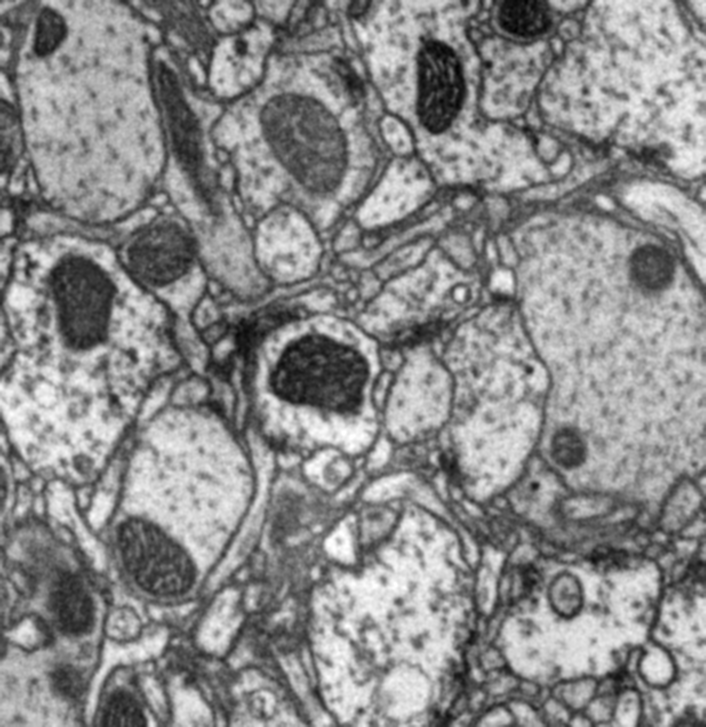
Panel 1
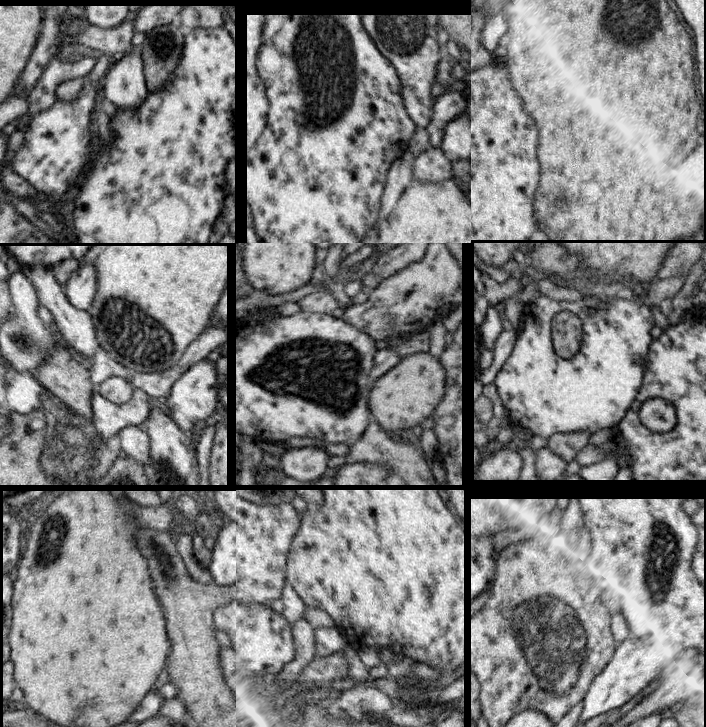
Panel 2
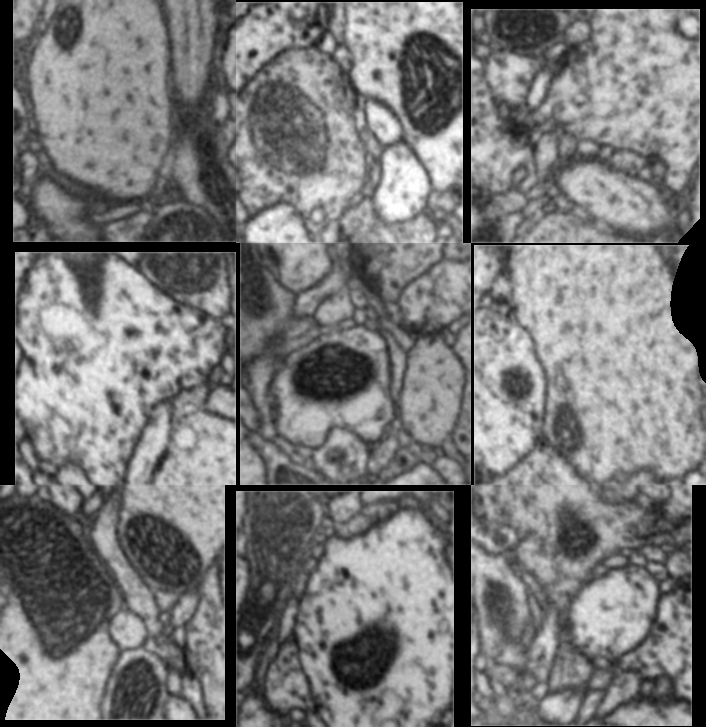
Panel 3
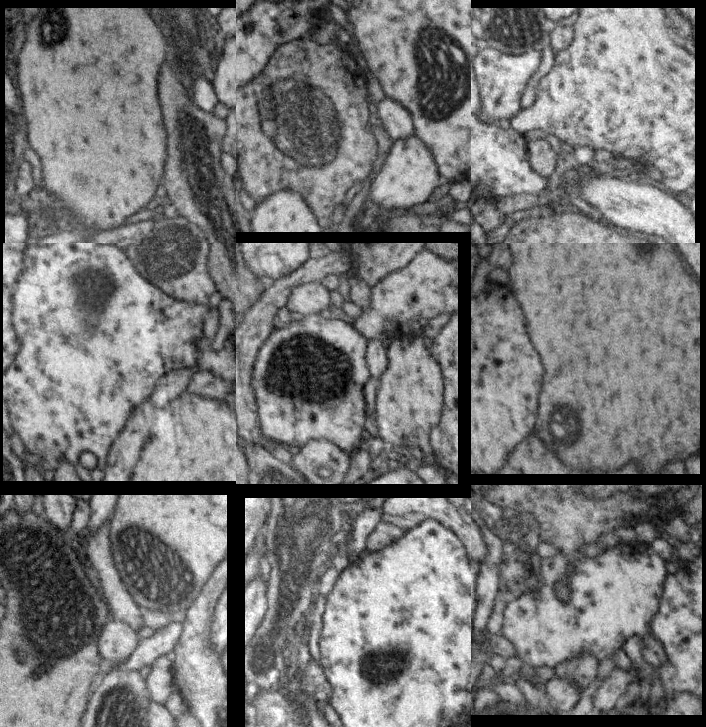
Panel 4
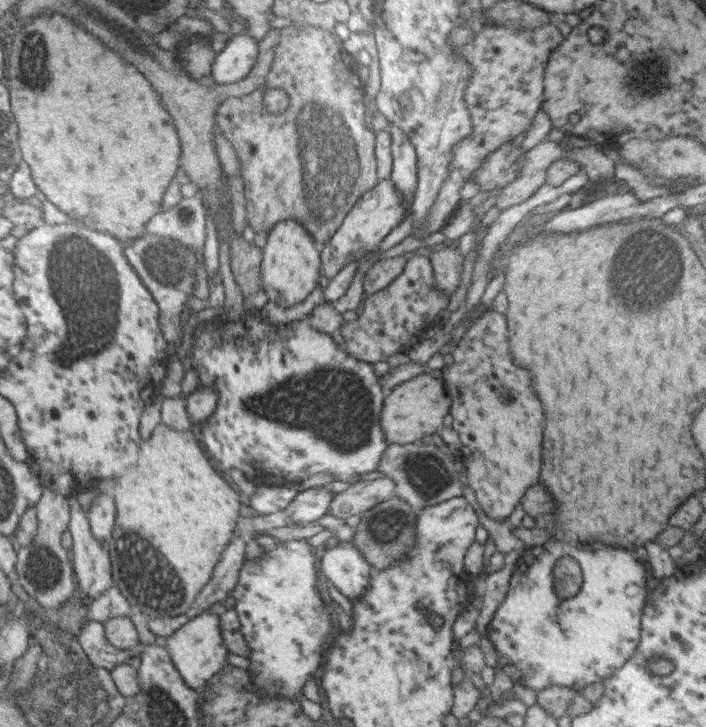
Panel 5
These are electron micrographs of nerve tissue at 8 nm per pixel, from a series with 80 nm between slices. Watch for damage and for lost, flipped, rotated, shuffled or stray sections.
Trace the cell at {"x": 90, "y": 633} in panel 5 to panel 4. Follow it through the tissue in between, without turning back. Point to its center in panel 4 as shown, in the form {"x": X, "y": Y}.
{"x": 165, "y": 641}

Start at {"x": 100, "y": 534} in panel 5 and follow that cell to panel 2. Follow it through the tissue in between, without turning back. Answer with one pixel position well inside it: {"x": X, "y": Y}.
{"x": 81, "y": 289}

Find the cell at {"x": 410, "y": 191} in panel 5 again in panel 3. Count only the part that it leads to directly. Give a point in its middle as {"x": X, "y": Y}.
{"x": 380, "y": 119}

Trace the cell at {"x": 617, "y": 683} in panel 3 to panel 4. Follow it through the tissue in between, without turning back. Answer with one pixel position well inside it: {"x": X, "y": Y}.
{"x": 613, "y": 687}

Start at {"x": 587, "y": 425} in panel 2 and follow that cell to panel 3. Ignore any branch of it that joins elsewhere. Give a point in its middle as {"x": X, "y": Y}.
{"x": 611, "y": 616}

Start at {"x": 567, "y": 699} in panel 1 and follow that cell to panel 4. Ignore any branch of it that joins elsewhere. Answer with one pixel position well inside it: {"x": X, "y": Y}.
{"x": 582, "y": 670}

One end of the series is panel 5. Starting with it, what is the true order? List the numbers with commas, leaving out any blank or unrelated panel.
5, 2, 1, 4, 3

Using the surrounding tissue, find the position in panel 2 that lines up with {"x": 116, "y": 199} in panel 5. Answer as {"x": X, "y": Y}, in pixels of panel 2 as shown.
{"x": 96, "y": 699}

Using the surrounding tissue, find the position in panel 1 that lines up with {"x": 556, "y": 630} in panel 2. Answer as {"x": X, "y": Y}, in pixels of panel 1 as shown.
{"x": 318, "y": 138}

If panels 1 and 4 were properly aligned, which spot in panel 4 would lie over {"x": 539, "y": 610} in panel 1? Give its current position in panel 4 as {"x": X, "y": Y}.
{"x": 534, "y": 598}

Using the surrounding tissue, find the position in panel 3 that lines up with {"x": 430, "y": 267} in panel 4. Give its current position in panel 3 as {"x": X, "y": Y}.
{"x": 445, "y": 272}

